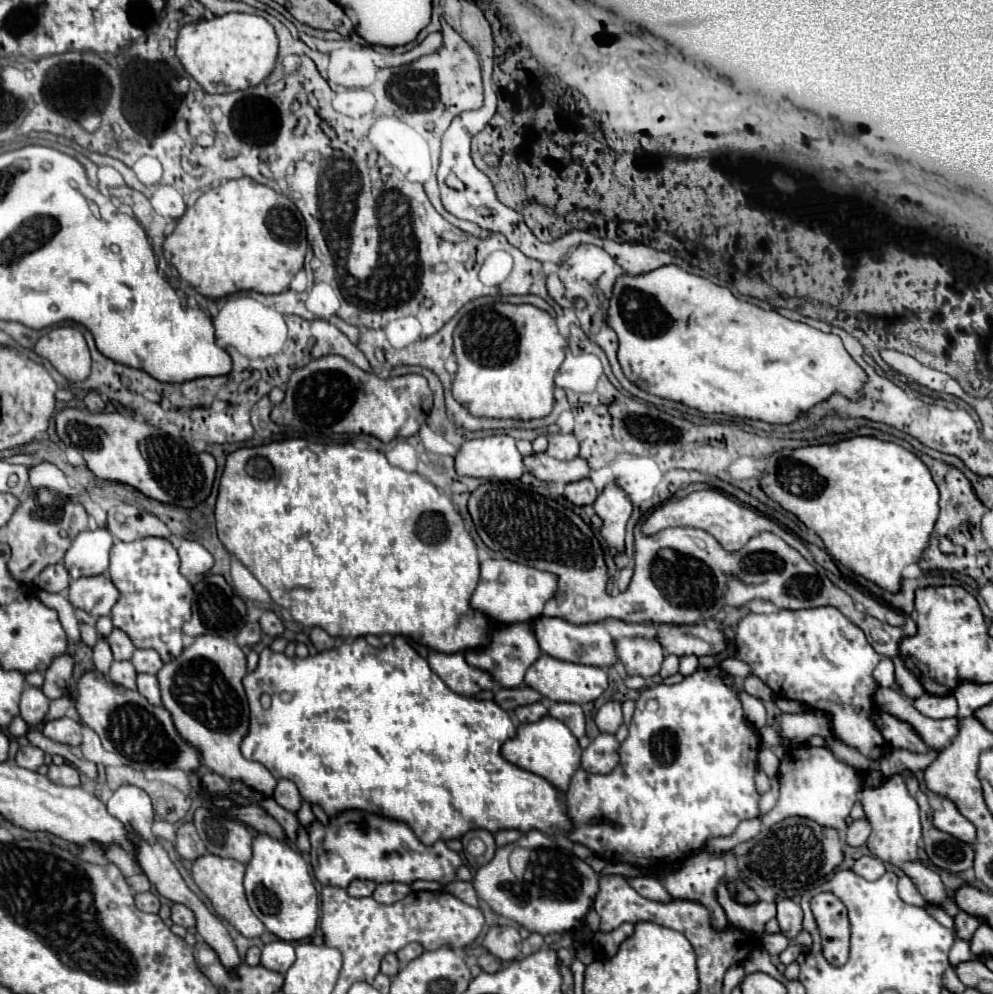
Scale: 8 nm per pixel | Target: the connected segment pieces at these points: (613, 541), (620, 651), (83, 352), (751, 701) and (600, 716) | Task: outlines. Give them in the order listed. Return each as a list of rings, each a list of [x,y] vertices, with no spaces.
[[[610,482],[596,498],[594,510],[604,520],[602,536],[606,538],[608,546],[616,546],[618,550],[624,550],[624,534],[626,524],[632,516],[632,502],[628,494],[616,484]]]
[[[620,638],[616,654],[628,674],[656,676],[664,660],[664,648],[656,638]]]
[[[70,326],[52,328],[40,336],[34,352],[48,360],[70,382],[82,382],[90,374],[90,352],[86,340]]]
[[[740,688],[740,692],[738,692],[738,696],[740,696],[740,700],[742,700],[742,706],[744,706],[744,714],[746,714],[746,718],[750,720],[750,724],[752,724],[754,728],[760,730],[760,728],[766,724],[766,710],[764,710],[762,702],[760,702],[758,698],[748,696],[742,688]]]
[[[606,702],[598,714],[596,714],[596,726],[600,728],[600,732],[608,732],[614,734],[618,730],[618,726],[622,724],[622,710],[620,710],[620,702]]]

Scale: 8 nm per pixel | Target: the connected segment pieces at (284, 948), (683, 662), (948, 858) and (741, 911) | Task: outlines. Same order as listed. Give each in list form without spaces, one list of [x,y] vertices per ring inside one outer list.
[[[284,940],[268,942],[262,948],[262,966],[280,974],[284,974],[294,964],[294,958],[296,958],[294,946]]]
[[[680,656],[680,674],[688,676],[692,672],[696,672],[698,668],[698,658],[696,656]]]
[[[914,776],[906,778],[906,786],[910,796],[920,804],[920,818],[922,818],[922,836],[924,836],[924,848],[932,864],[936,864],[942,870],[960,874],[968,868],[972,868],[974,862],[974,848],[946,832],[940,832],[932,826],[932,810],[928,804],[926,794],[920,790],[920,784]]]
[[[726,884],[718,886],[718,902],[726,910],[728,922],[734,928],[750,932],[754,936],[762,936],[764,928],[766,928],[766,922],[776,916],[776,904],[774,902],[758,900],[758,902],[754,902],[754,906],[734,902]]]

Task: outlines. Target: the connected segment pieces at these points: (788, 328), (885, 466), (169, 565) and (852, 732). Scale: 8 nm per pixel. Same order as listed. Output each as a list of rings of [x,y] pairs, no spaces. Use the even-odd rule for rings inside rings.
[[[674,264],[636,276],[622,274],[614,282],[606,322],[618,334],[618,362],[630,382],[648,394],[698,408],[706,414],[722,412],[770,424],[790,424],[800,412],[806,412],[834,392],[854,400],[866,380],[864,370],[850,358],[838,336],[738,300],[728,288]]]
[[[854,436],[834,444],[784,448],[782,454],[774,454],[766,460],[760,488],[814,530],[830,556],[890,592],[900,590],[902,570],[918,562],[938,518],[938,488],[930,478],[928,466],[914,452],[876,436]]]
[[[148,536],[134,542],[116,542],[110,550],[108,576],[114,580],[116,588],[120,590],[120,598],[110,614],[112,622],[116,628],[124,630],[130,636],[136,648],[154,648],[162,656],[162,662],[170,662],[178,658],[178,654],[182,654],[182,624],[190,620],[192,614],[190,604],[192,604],[194,590],[190,582],[178,572],[178,566],[180,566],[178,552],[168,538]]]
[[[820,606],[810,610],[780,610],[776,614],[748,614],[738,624],[738,658],[752,666],[752,674],[766,682],[776,696],[798,700],[812,710],[822,710],[830,716],[832,732],[838,740],[858,748],[868,758],[882,758],[884,738],[874,724],[874,694],[878,682],[872,672],[880,662],[880,654],[870,646],[862,628],[852,624],[838,608]]]

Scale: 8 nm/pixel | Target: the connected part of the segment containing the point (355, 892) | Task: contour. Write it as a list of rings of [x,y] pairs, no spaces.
[[[354,880],[354,882],[350,882],[350,886],[346,890],[350,896],[362,898],[362,896],[372,896],[374,888],[376,888],[376,884],[372,880]]]

